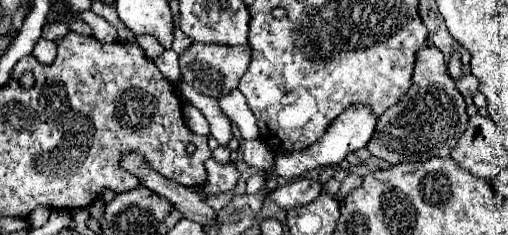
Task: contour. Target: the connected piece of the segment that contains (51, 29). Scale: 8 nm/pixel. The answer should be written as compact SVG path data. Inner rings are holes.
M46 24L44 30L42 30L42 38L46 40L54 40L58 36L66 36L66 30L62 24Z

